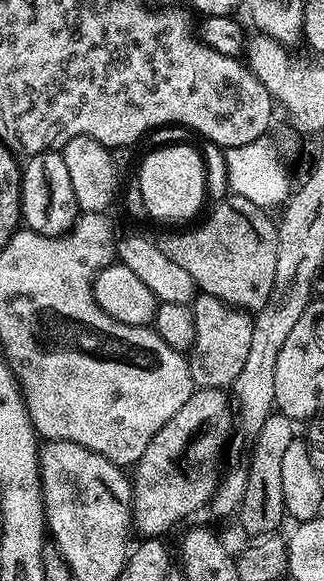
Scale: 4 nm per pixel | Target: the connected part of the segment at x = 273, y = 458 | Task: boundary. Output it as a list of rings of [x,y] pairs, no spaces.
[[[274,412],[269,419],[259,428],[257,439],[251,443],[253,455],[247,458],[249,471],[247,472],[247,488],[243,492],[243,500],[239,507],[239,519],[241,526],[249,533],[249,536],[264,536],[272,534],[278,529],[281,518],[286,517],[283,504],[282,465],[283,456],[291,440],[295,437],[294,419],[286,414]]]

